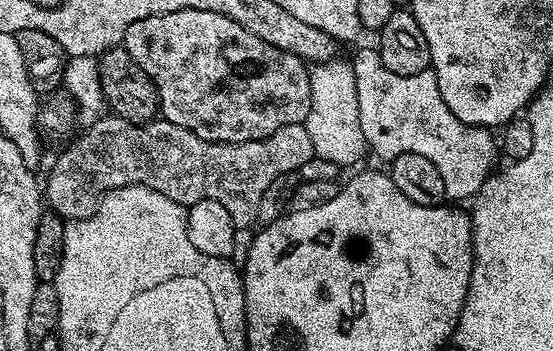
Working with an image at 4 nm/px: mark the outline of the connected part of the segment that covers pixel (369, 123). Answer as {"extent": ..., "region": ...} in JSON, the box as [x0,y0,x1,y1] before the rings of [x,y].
{"extent":[351,47,499,201],"region":[[[369,47],[363,48],[357,56],[352,57],[351,64],[355,73],[355,93],[359,97],[359,125],[363,129],[366,148],[372,154],[374,151],[384,161],[392,161],[399,157],[399,153],[419,153],[427,157],[427,161],[432,161],[435,169],[439,169],[445,182],[446,200],[469,201],[476,197],[481,186],[489,180],[498,166],[499,143],[496,138],[493,140],[494,132],[487,127],[469,127],[459,121],[459,117],[455,117],[455,113],[447,109],[439,93],[437,78],[431,69],[418,75],[391,73],[391,69],[381,63],[380,54]]]}

